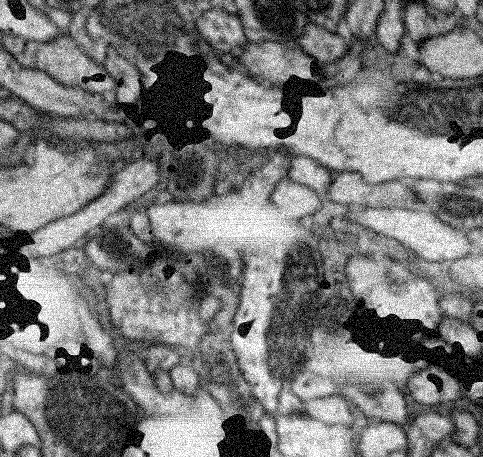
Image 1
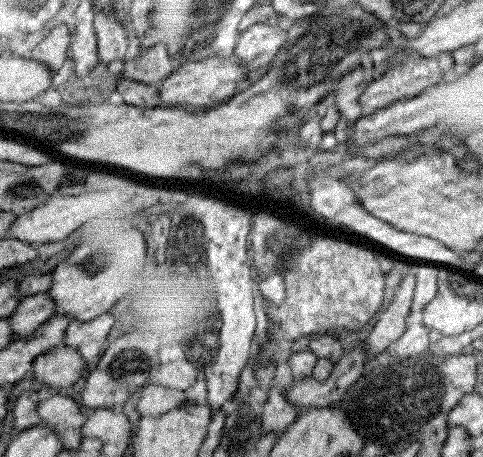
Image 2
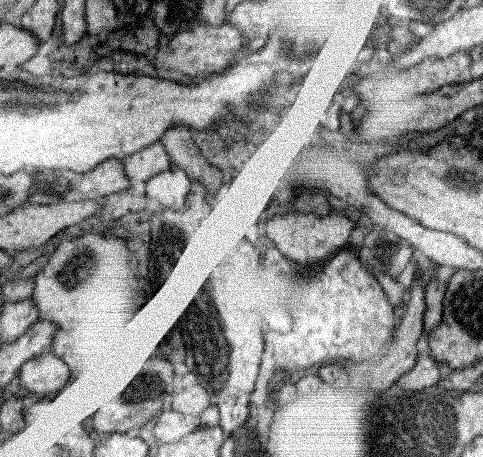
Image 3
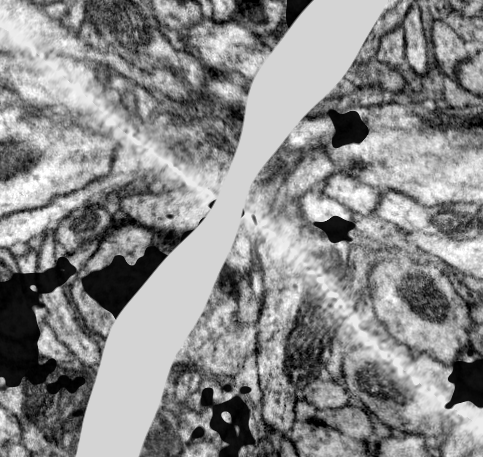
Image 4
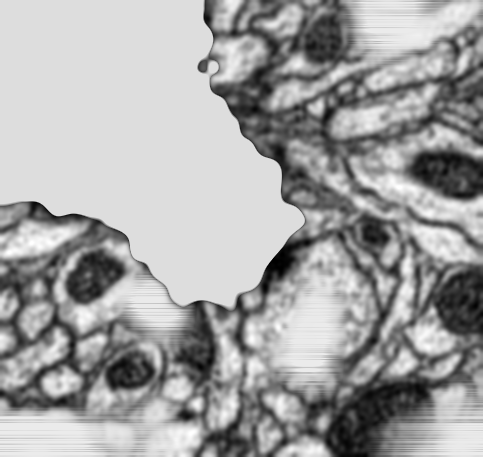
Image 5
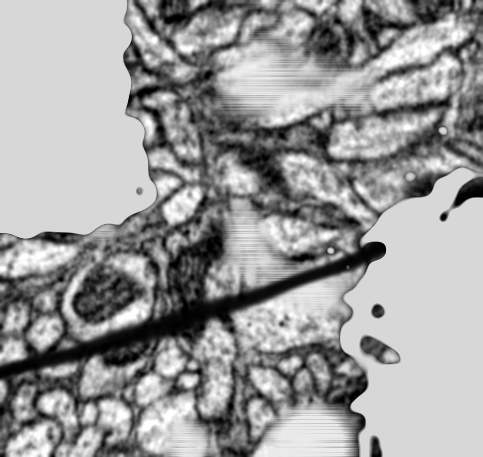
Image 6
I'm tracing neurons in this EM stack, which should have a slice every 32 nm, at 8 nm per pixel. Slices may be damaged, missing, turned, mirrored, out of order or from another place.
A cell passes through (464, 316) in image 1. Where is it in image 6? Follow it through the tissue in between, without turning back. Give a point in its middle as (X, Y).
(47, 302)

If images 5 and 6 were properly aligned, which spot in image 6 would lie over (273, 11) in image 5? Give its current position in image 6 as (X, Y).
(277, 20)

